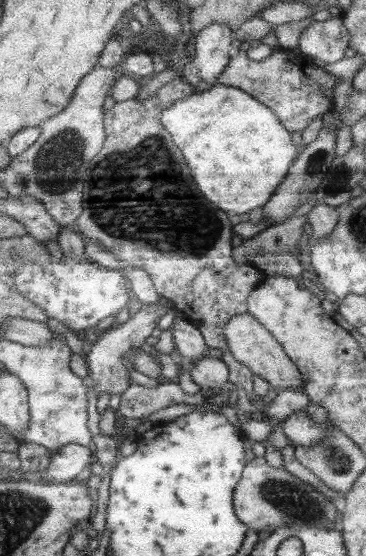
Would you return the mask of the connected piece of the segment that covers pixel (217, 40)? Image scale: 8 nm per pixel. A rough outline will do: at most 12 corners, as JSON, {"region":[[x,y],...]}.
{"region":[[206,25],[182,71],[195,91],[208,90],[228,66],[234,30]]}

